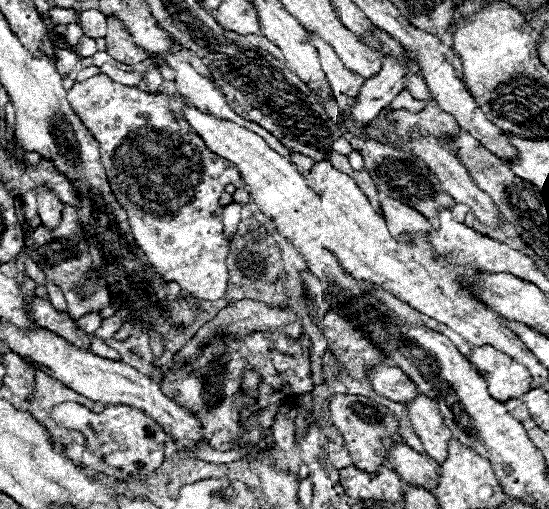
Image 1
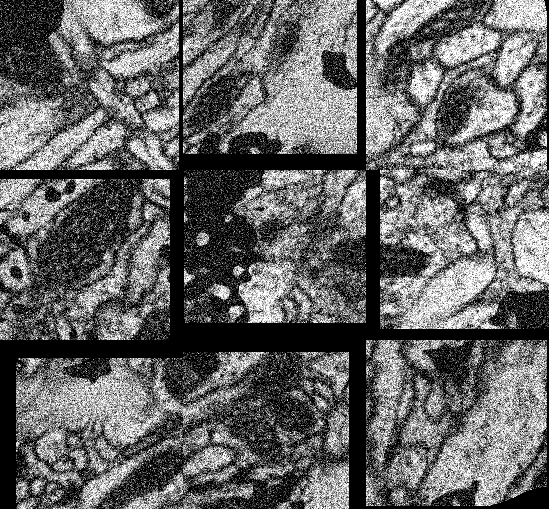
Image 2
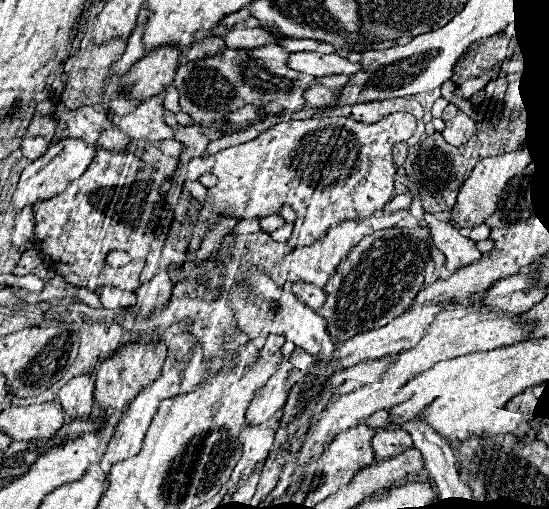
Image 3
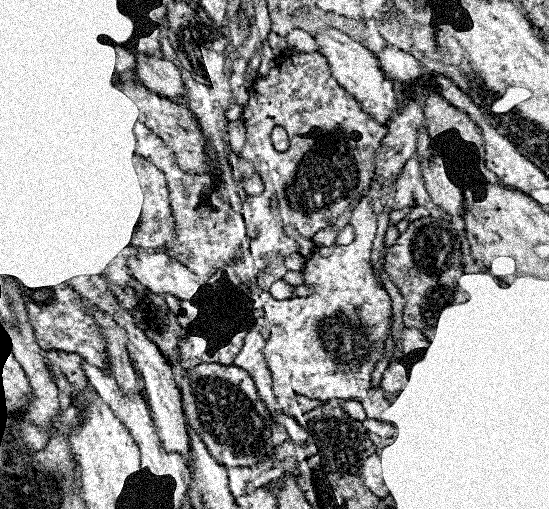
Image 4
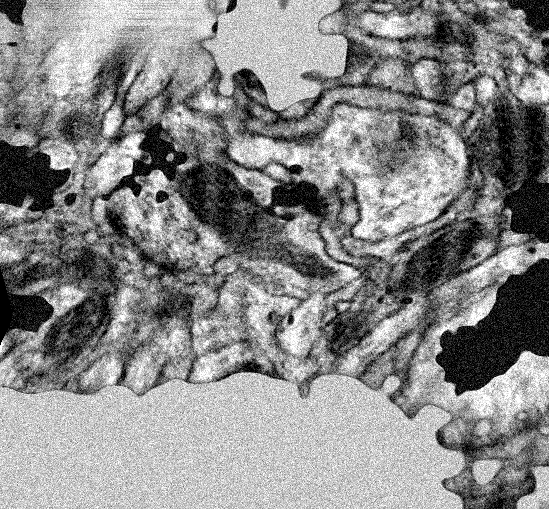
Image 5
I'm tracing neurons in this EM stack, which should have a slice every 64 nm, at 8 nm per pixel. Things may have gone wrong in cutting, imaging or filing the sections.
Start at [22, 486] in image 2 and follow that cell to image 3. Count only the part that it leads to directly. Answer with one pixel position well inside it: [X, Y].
[495, 92]

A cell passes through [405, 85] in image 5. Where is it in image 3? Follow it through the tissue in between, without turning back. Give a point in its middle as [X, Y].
[326, 89]

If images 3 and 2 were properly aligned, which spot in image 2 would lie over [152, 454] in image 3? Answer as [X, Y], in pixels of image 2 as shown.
[333, 28]

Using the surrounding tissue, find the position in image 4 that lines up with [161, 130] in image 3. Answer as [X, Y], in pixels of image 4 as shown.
[400, 197]

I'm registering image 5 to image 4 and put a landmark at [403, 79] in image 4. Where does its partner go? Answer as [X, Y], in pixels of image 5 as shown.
[123, 118]

